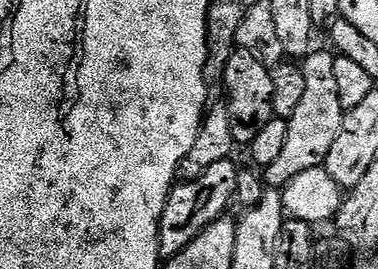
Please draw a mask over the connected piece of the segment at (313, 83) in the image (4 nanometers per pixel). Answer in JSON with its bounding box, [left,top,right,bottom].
[265,50,345,189]

